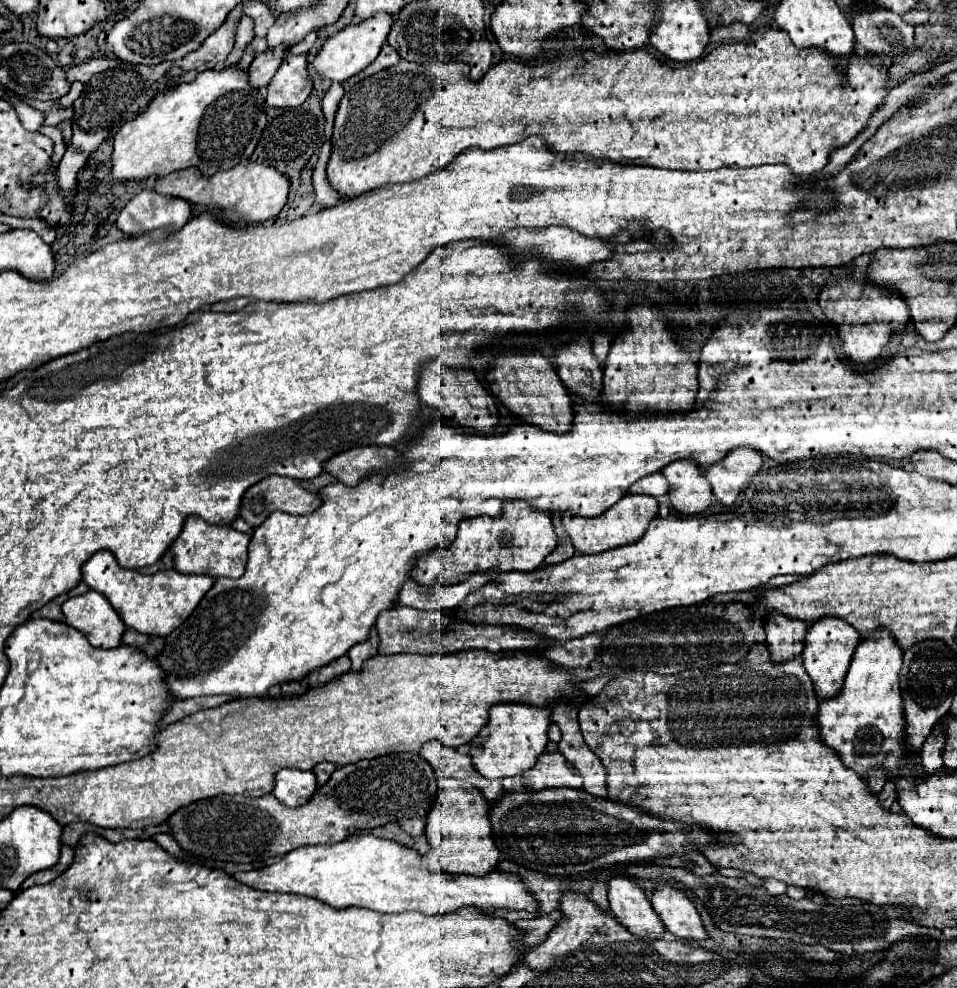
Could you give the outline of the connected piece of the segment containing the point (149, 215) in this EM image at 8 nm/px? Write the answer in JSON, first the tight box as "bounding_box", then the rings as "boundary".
{"bounding_box":[117,191,191,235],"boundary":[[[141,191],[119,213],[117,227],[127,235],[143,235],[157,227],[181,229],[191,219],[191,203],[157,191]]]}

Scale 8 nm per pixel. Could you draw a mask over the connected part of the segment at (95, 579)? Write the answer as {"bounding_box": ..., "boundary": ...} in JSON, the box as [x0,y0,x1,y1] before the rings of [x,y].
{"bounding_box":[83,551,213,637],"boundary":[[[97,551],[83,565],[83,581],[109,599],[127,627],[139,633],[163,637],[177,629],[193,613],[193,609],[213,585],[213,579],[209,575],[183,575],[175,569],[141,575],[139,571],[121,567],[111,551]]]}

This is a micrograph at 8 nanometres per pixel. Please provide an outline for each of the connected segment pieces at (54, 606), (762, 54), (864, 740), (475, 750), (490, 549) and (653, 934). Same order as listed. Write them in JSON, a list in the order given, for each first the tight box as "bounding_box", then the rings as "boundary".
[{"bounding_box":[31,595,67,621],"boundary":[[[59,595],[53,601],[49,601],[43,609],[37,609],[31,617],[33,619],[51,619],[51,621],[63,621],[63,613],[61,613],[61,605],[67,601],[67,595]]]},{"bounding_box":[327,27,889,197],"boundary":[[[769,27],[761,37],[749,39],[749,41],[737,41],[737,43],[723,43],[717,49],[713,49],[705,59],[699,59],[685,67],[667,67],[663,65],[655,55],[637,49],[637,51],[613,51],[613,53],[595,53],[595,51],[579,51],[569,43],[559,43],[555,51],[549,53],[555,57],[555,61],[501,61],[493,65],[481,81],[471,81],[469,77],[469,65],[453,61],[453,63],[439,63],[431,61],[425,65],[409,63],[401,59],[393,69],[383,69],[357,85],[353,85],[341,99],[339,111],[335,117],[335,131],[333,131],[333,153],[327,165],[327,179],[333,185],[335,191],[339,191],[343,197],[359,197],[363,191],[377,189],[387,183],[407,183],[419,177],[425,177],[445,165],[449,165],[459,153],[465,149],[477,145],[481,149],[493,149],[503,145],[513,145],[513,141],[523,141],[527,135],[543,135],[547,145],[561,153],[575,153],[583,151],[595,157],[607,157],[615,163],[623,165],[651,165],[661,169],[687,169],[687,171],[707,171],[707,169],[721,169],[721,167],[757,167],[767,163],[785,163],[793,169],[797,175],[813,175],[819,173],[827,163],[829,155],[851,143],[865,127],[869,117],[885,103],[885,97],[889,93],[889,71],[883,65],[881,57],[865,57],[861,59],[855,53],[849,57],[847,69],[837,69],[837,59],[829,57],[829,53],[821,53],[821,49],[797,49],[789,35],[783,29]]]},{"bounding_box":[819,629,905,767],"boundary":[[[875,629],[869,637],[861,637],[841,693],[833,701],[819,705],[819,729],[825,745],[833,747],[847,767],[869,767],[879,763],[895,763],[905,757],[905,719],[899,691],[899,671],[903,665],[903,649],[889,629]]]},{"bounding_box":[471,703,551,777],"boundary":[[[497,703],[489,711],[489,723],[479,731],[471,741],[471,759],[475,769],[489,777],[513,777],[531,769],[537,757],[545,751],[549,741],[547,729],[551,725],[551,709],[549,707],[531,707],[525,703]]]},{"bounding_box":[411,501,557,585],"boundary":[[[503,501],[497,517],[485,515],[461,520],[457,537],[449,545],[449,551],[447,547],[433,549],[433,553],[421,557],[421,561],[417,561],[417,569],[411,573],[411,579],[421,585],[431,585],[437,577],[445,577],[455,583],[471,573],[535,571],[555,547],[557,535],[549,513],[541,513],[541,509],[533,509],[533,505],[525,501]]]},{"bounding_box":[609,875,663,939],"boundary":[[[615,875],[609,879],[609,909],[637,937],[661,939],[663,923],[631,877]]]}]

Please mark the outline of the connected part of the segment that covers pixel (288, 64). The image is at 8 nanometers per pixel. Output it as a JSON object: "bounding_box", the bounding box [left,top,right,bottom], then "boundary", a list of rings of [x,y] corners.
{"bounding_box":[267,53,313,107],"boundary":[[[287,53],[275,77],[267,85],[271,107],[299,107],[313,91],[313,77],[307,71],[307,55]]]}

